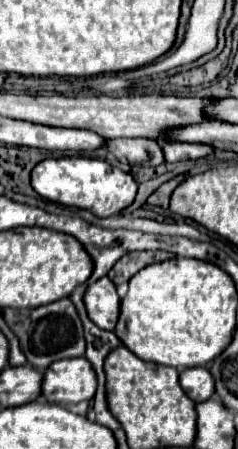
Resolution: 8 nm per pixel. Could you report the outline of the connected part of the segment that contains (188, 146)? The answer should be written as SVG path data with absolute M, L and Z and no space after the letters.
M173 142L173 144L161 144L165 152L167 162L179 162L179 160L197 160L203 156L209 156L215 152L215 148L209 144L197 144L197 142Z

